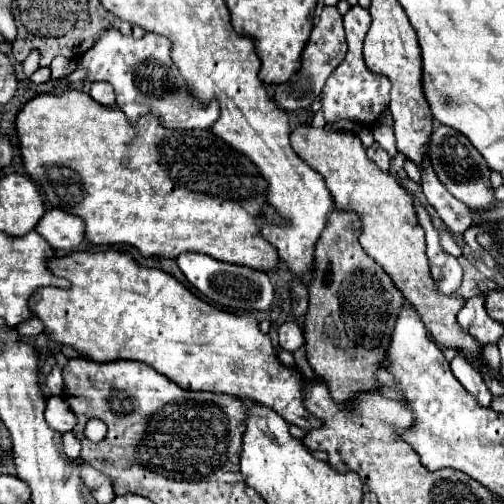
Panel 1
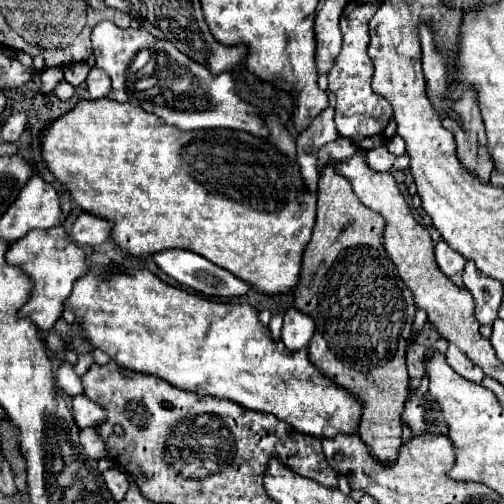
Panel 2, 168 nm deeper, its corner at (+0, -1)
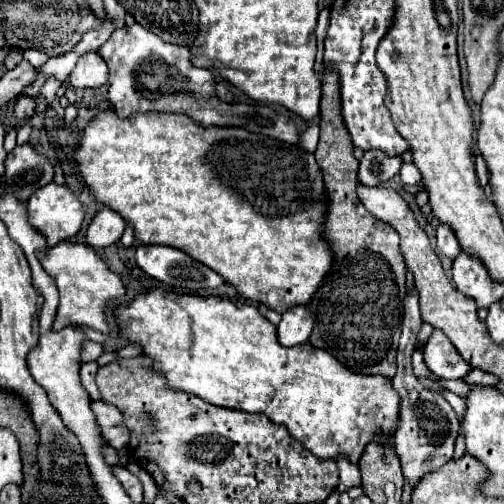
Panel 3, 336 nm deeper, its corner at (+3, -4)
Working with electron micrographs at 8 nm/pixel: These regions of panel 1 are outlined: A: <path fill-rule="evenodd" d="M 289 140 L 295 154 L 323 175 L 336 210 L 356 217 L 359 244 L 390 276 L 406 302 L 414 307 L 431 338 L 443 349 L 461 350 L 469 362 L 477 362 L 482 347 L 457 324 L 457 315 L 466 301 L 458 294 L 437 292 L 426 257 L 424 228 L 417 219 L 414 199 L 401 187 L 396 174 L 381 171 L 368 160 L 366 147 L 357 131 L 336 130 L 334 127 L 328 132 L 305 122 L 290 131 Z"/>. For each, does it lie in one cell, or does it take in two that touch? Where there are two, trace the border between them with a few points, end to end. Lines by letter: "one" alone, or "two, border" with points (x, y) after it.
A: one

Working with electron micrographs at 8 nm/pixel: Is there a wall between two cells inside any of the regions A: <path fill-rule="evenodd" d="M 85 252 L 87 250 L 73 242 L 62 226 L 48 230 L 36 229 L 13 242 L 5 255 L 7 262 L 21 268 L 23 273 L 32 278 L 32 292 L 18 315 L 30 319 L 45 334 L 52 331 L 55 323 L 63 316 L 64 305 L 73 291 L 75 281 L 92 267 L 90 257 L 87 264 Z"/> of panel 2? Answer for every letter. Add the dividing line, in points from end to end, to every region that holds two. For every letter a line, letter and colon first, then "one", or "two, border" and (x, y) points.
A: one

